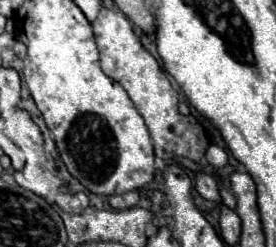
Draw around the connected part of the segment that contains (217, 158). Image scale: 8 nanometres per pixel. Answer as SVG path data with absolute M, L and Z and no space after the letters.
M211 146L211 148L205 152L207 162L209 162L211 166L215 166L215 168L225 166L225 164L227 164L227 154L225 154L225 150L213 150L213 148L215 148L215 146Z

